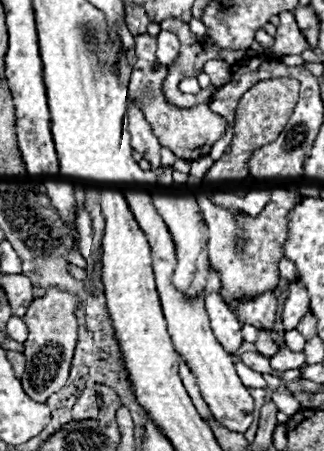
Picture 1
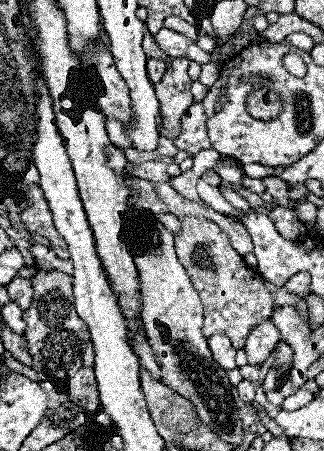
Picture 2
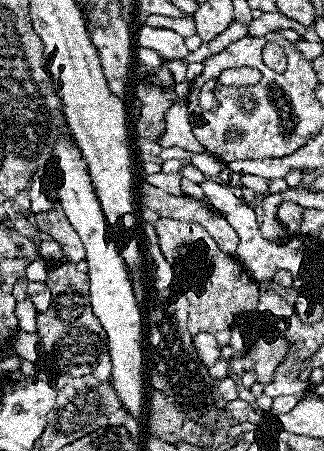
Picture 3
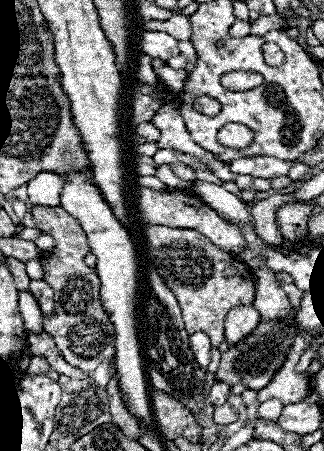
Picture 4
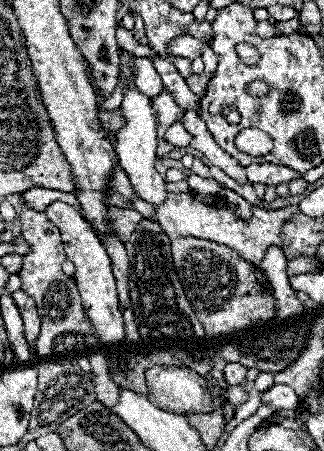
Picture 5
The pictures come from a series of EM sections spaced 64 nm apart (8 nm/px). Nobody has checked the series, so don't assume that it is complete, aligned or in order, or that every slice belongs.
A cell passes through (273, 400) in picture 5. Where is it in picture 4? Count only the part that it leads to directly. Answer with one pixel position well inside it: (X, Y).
(271, 410)

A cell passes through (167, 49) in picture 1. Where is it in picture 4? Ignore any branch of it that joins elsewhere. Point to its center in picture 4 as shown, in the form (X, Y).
(153, 43)

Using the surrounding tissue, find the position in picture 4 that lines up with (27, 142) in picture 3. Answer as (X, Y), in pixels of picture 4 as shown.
(29, 140)

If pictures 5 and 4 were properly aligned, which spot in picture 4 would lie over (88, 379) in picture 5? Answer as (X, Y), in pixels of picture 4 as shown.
(103, 398)

